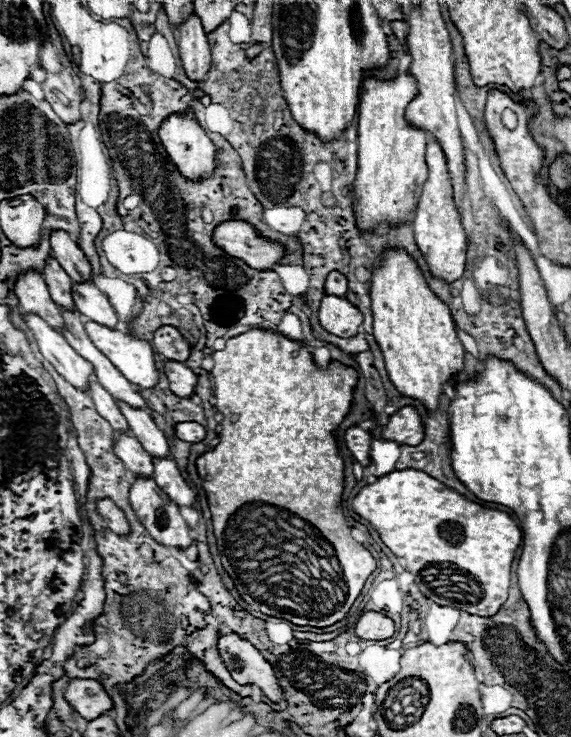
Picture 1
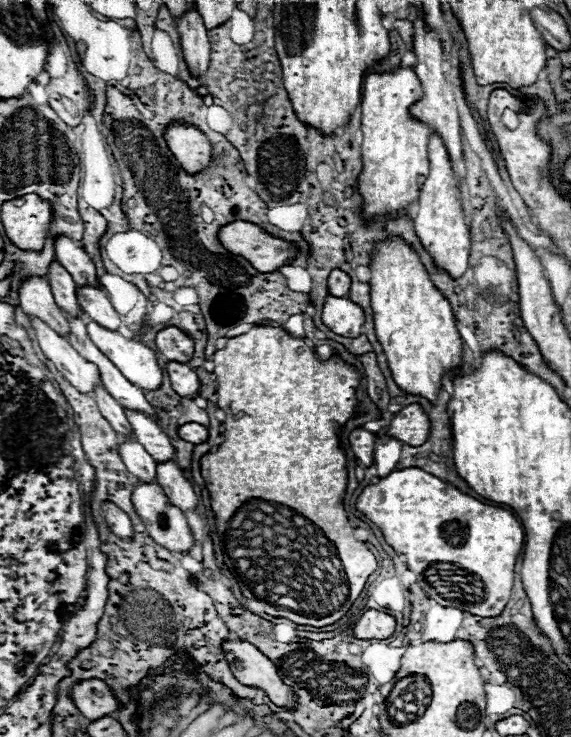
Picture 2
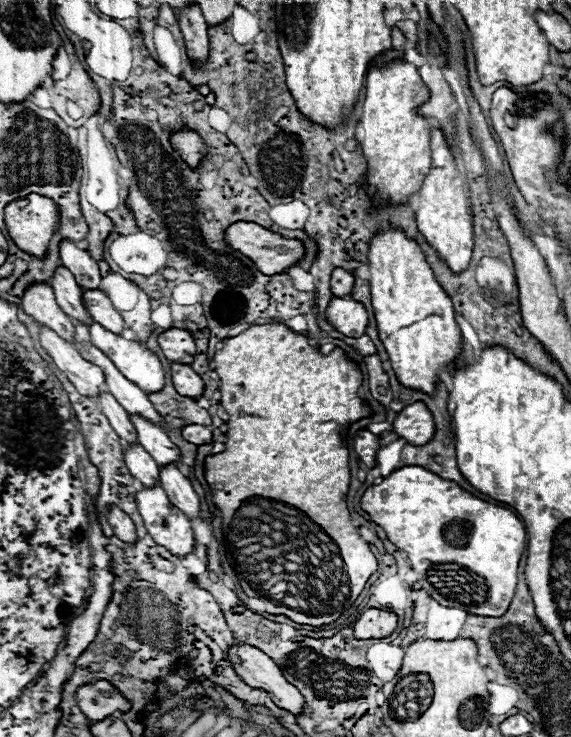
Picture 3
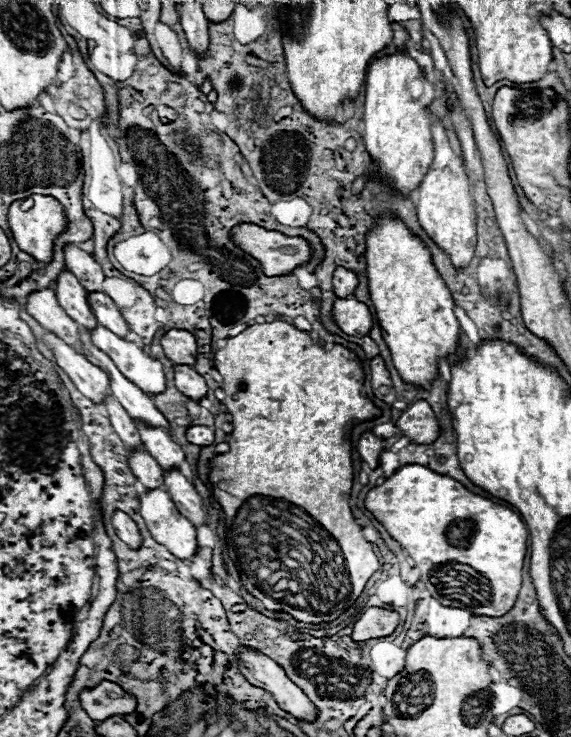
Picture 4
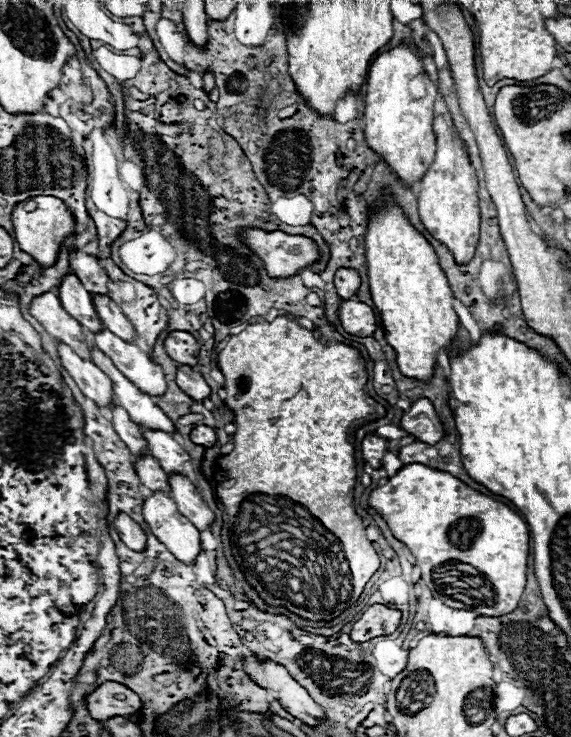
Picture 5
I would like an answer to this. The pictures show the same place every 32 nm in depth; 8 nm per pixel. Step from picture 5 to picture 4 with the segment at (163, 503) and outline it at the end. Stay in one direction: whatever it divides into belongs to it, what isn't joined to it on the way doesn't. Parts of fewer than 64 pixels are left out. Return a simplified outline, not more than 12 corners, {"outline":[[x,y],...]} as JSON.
{"outline":[[164,490],[140,496],[150,534],[176,558],[198,552],[196,528]]}

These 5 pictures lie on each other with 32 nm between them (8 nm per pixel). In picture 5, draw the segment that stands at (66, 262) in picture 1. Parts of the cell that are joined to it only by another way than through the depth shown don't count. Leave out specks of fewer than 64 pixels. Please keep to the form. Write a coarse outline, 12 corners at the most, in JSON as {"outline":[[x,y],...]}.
{"outline":[[70,252],[70,264],[88,292],[110,296],[110,278],[94,256]]}

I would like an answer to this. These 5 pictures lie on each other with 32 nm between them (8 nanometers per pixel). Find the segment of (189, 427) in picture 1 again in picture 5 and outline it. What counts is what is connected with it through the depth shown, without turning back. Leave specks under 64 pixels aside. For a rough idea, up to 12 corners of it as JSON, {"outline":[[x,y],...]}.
{"outline":[[196,426],[192,442],[204,448],[216,446],[214,428]]}

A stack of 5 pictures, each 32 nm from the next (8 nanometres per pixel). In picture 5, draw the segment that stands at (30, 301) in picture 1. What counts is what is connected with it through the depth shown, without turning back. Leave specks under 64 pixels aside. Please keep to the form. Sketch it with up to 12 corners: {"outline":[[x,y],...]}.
{"outline":[[52,292],[30,314],[60,342],[92,360],[94,332],[74,320]]}

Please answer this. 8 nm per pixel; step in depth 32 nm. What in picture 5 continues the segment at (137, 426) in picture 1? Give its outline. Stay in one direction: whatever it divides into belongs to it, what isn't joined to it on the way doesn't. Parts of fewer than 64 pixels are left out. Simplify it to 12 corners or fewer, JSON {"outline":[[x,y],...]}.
{"outline":[[146,430],[152,456],[166,474],[182,474],[190,456],[166,432]]}

